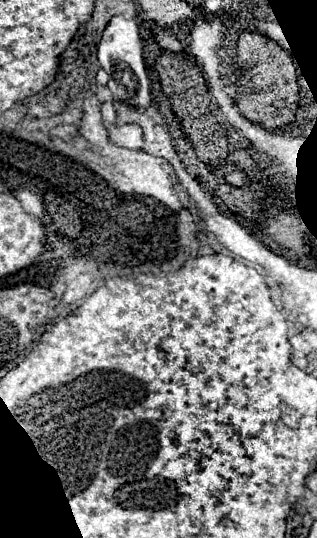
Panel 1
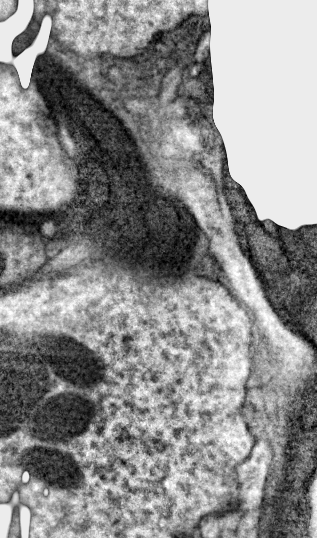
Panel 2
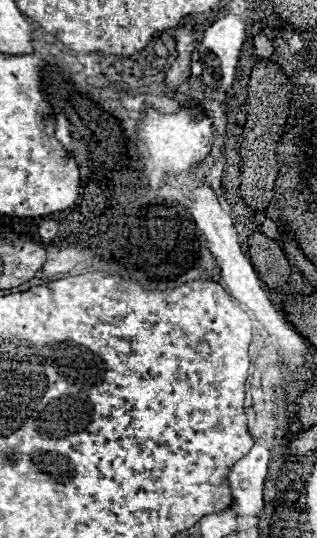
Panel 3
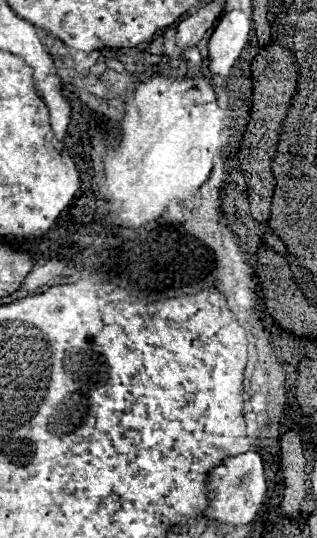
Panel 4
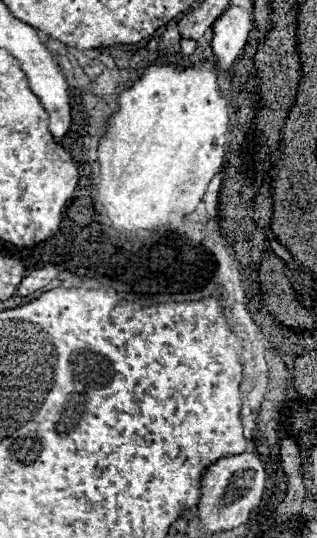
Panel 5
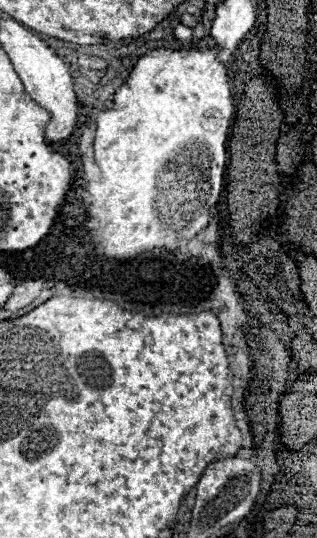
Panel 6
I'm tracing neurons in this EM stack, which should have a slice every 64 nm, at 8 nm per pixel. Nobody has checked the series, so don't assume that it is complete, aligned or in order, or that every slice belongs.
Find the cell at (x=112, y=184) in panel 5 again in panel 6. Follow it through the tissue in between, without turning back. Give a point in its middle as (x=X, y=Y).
(x=161, y=152)

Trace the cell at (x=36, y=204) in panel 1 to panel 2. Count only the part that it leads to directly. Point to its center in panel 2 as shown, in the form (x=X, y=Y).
(x=66, y=139)

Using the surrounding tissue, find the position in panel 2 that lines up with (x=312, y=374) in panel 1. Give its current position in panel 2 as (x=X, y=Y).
(x=252, y=430)

